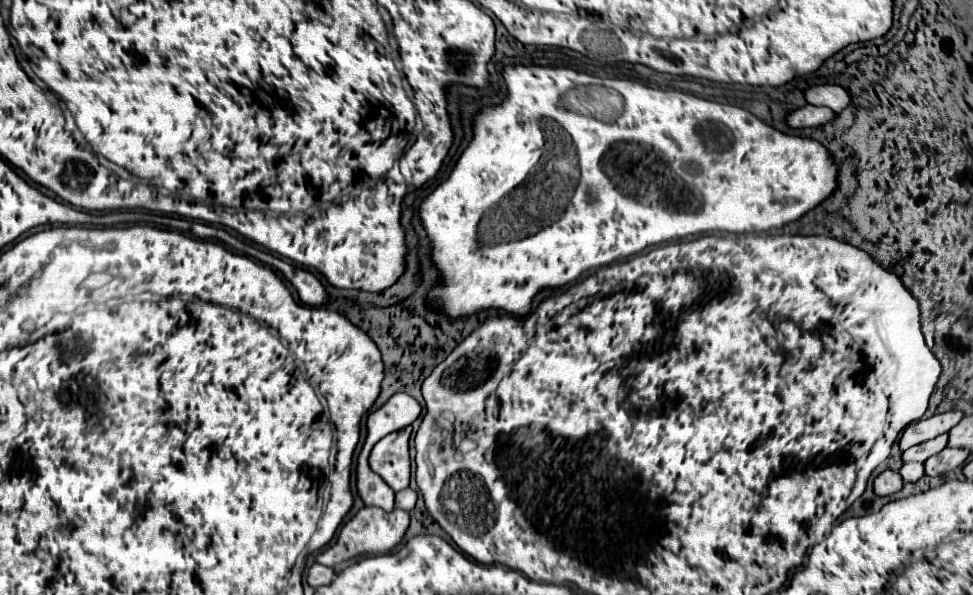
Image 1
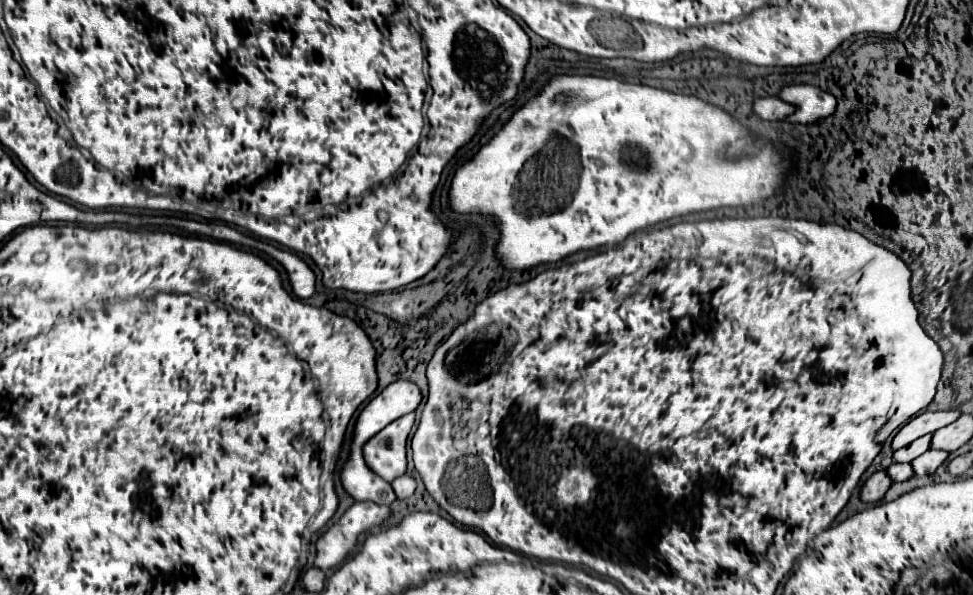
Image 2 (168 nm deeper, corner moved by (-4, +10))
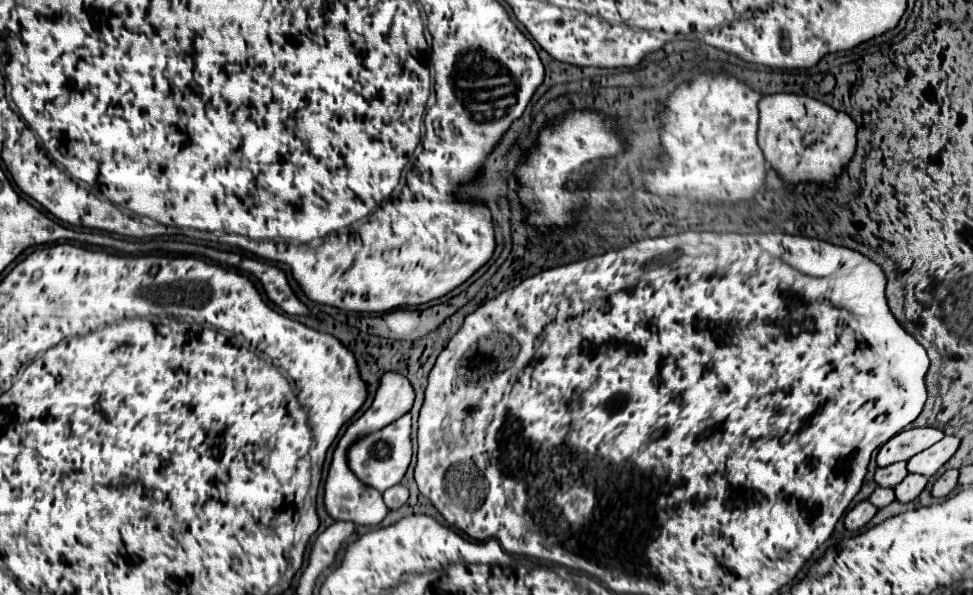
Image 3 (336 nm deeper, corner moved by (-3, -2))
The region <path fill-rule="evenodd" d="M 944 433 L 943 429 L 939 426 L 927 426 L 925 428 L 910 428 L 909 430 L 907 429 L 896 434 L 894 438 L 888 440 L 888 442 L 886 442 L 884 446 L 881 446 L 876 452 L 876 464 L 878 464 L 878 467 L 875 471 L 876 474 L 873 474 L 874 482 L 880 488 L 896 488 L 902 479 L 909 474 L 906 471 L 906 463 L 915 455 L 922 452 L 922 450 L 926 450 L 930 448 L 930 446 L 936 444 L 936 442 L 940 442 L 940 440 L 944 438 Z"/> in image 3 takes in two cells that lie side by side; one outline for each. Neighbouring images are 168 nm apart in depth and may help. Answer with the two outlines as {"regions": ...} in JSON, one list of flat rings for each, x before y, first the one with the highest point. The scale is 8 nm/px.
{"regions":[[[939,426,915,427,899,432,877,450,876,464,883,468,898,462,907,463,922,450,940,442,944,433]],[[898,462,891,466,876,468,876,474,873,474,874,482,880,488,896,488,907,474,906,463]]]}

